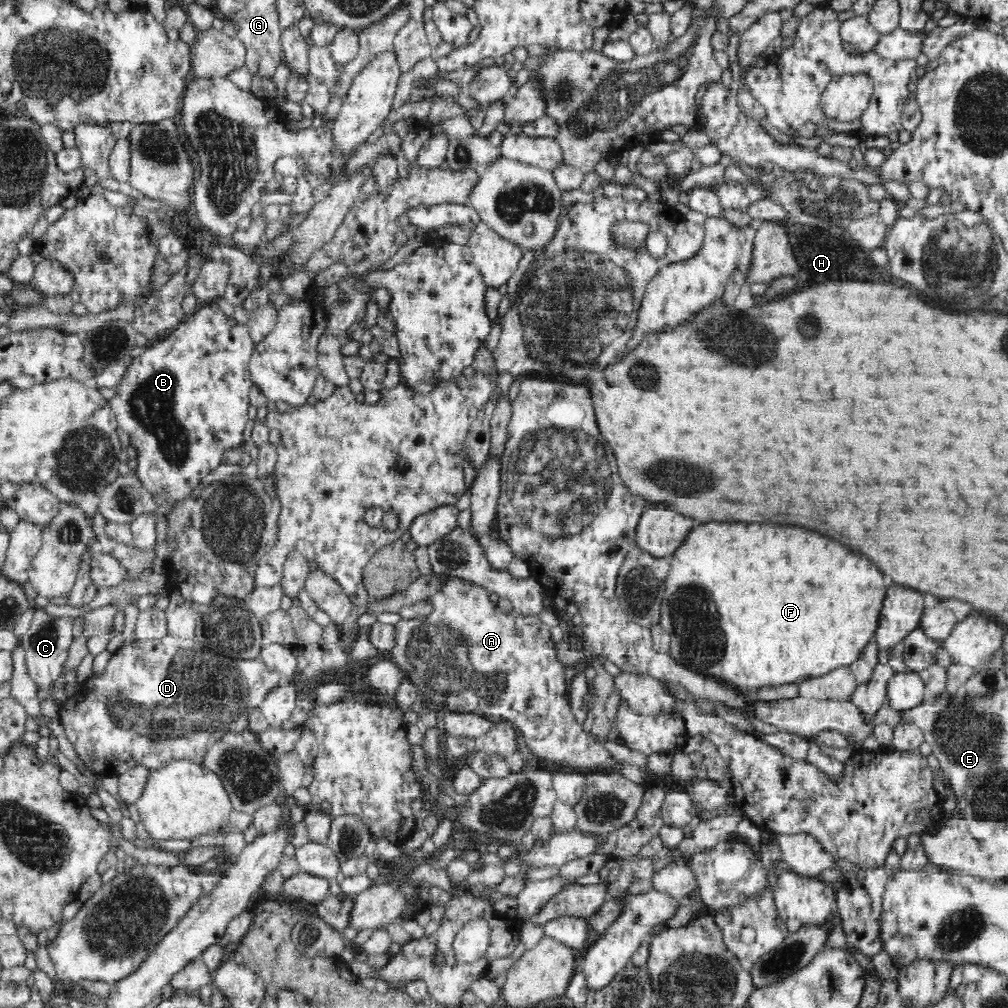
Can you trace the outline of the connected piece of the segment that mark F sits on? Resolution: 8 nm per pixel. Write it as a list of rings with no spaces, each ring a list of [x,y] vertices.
[[[710,522],[702,526],[694,526],[694,530],[686,536],[686,540],[678,546],[671,556],[670,573],[667,574],[665,594],[661,602],[661,619],[659,624],[671,637],[671,658],[688,670],[699,672],[716,680],[724,680],[726,684],[734,684],[742,690],[752,688],[776,687],[781,684],[797,685],[804,680],[824,676],[840,667],[848,667],[860,658],[862,649],[873,639],[880,648],[893,648],[894,645],[917,630],[920,618],[925,609],[922,596],[916,590],[902,588],[898,584],[890,586],[886,592],[882,572],[870,564],[870,560],[850,548],[838,544],[836,540],[824,538],[818,532],[794,526],[778,526],[778,524],[744,524],[744,522]]]

